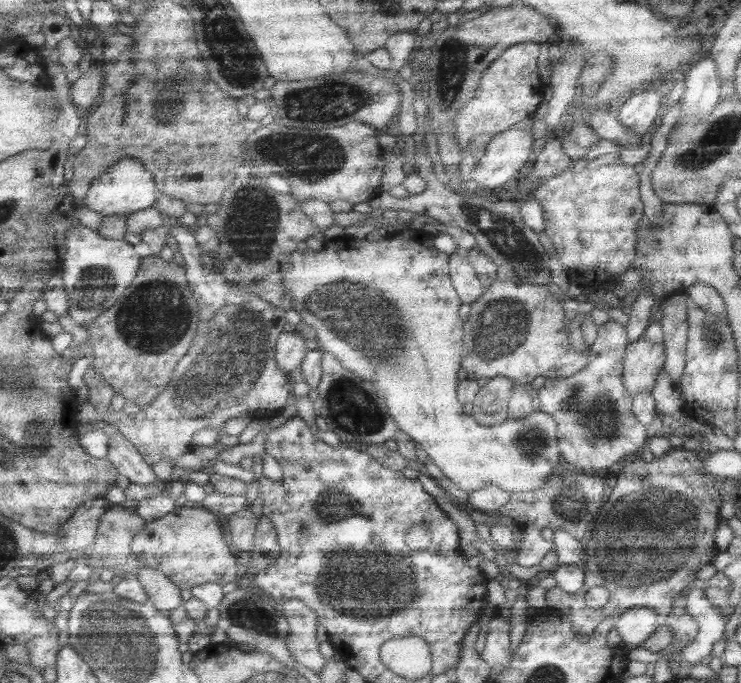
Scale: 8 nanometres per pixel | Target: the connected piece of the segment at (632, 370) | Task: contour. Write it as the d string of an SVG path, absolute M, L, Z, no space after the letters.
M647 338L629 344L629 348L625 348L625 388L629 388L629 398L649 394L663 364L663 344L651 344Z

